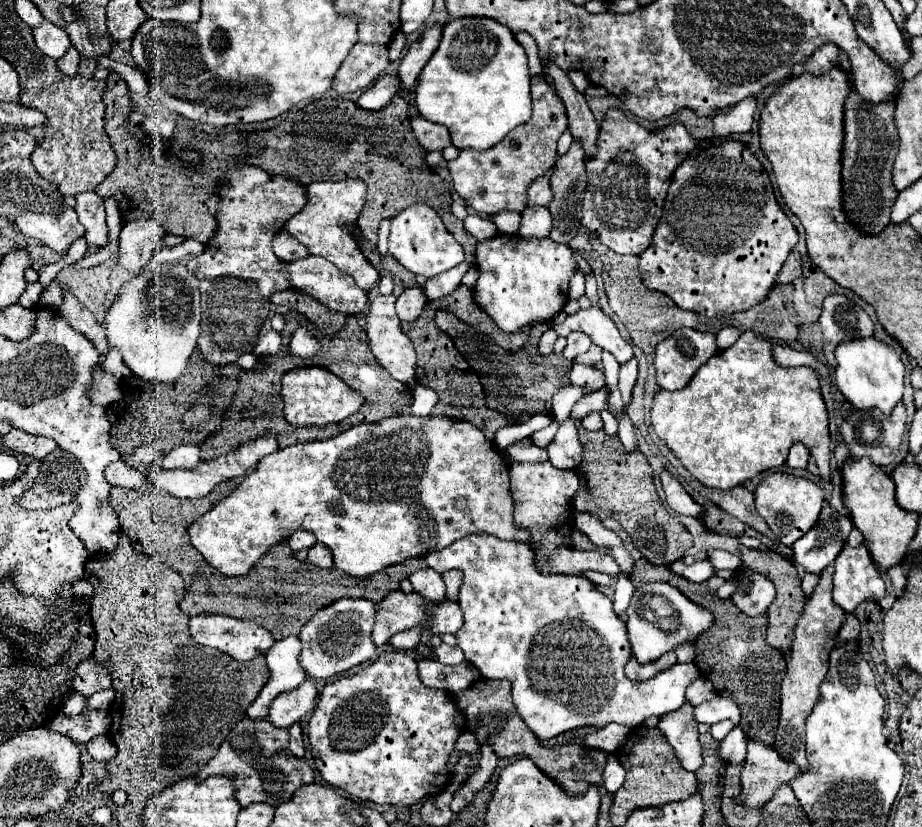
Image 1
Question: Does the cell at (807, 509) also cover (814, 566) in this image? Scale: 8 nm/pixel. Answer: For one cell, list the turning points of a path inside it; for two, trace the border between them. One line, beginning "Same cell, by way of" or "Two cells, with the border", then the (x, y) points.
Two cells, with the border (792, 547), (792, 544), (795, 544), (796, 540), (802, 538), (804, 534), (807, 534), (816, 525), (821, 509), (823, 508), (823, 503), (826, 502)

